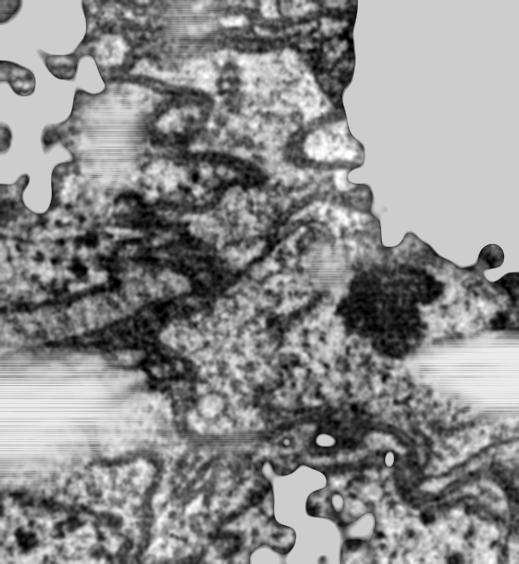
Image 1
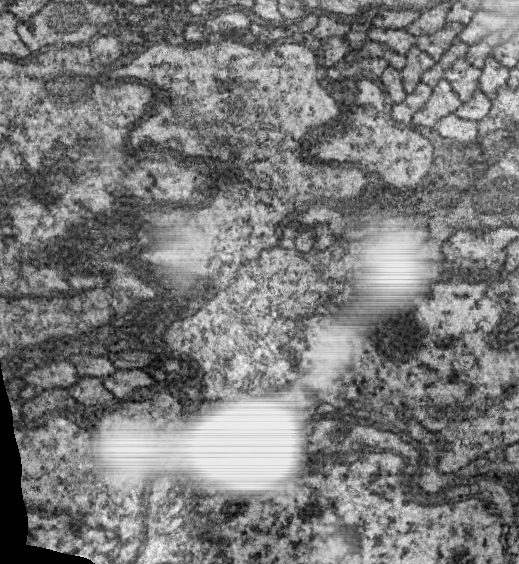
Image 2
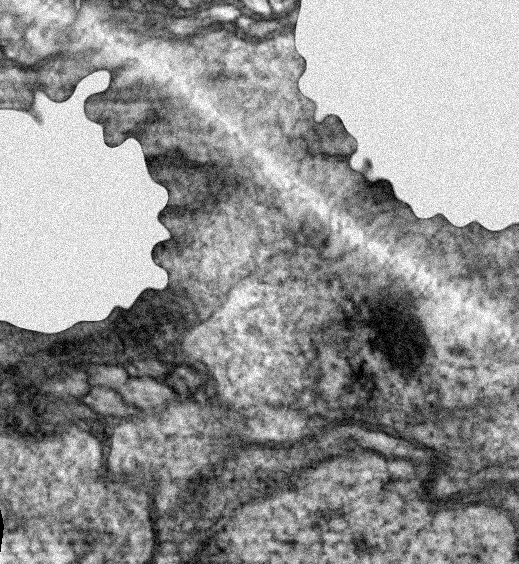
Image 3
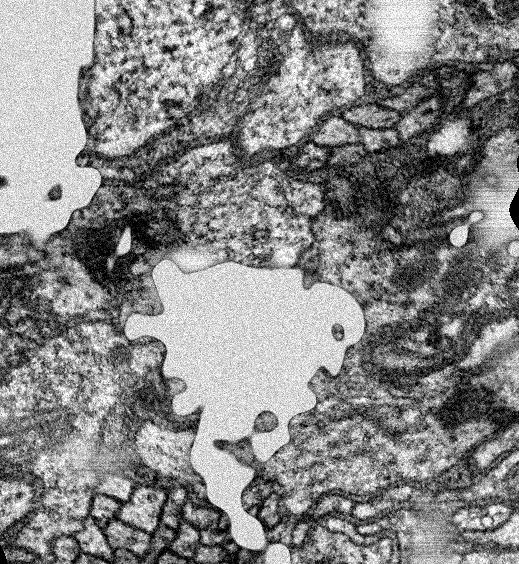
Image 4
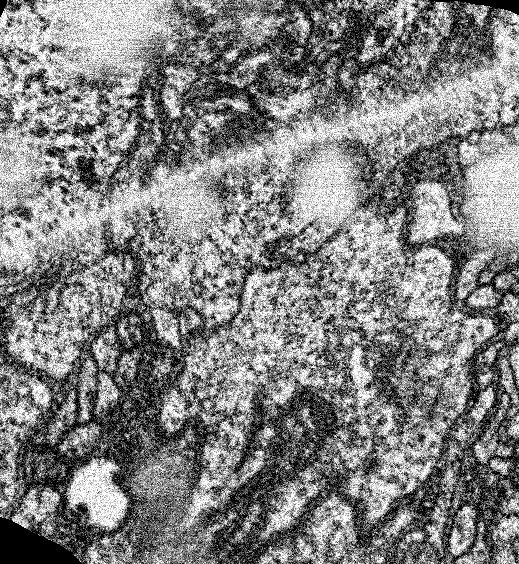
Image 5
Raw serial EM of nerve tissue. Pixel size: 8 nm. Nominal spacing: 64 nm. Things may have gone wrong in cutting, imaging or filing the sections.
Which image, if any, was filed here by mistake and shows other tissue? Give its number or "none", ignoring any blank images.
none

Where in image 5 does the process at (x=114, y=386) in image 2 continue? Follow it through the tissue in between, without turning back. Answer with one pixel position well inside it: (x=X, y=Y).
(x=106, y=349)

